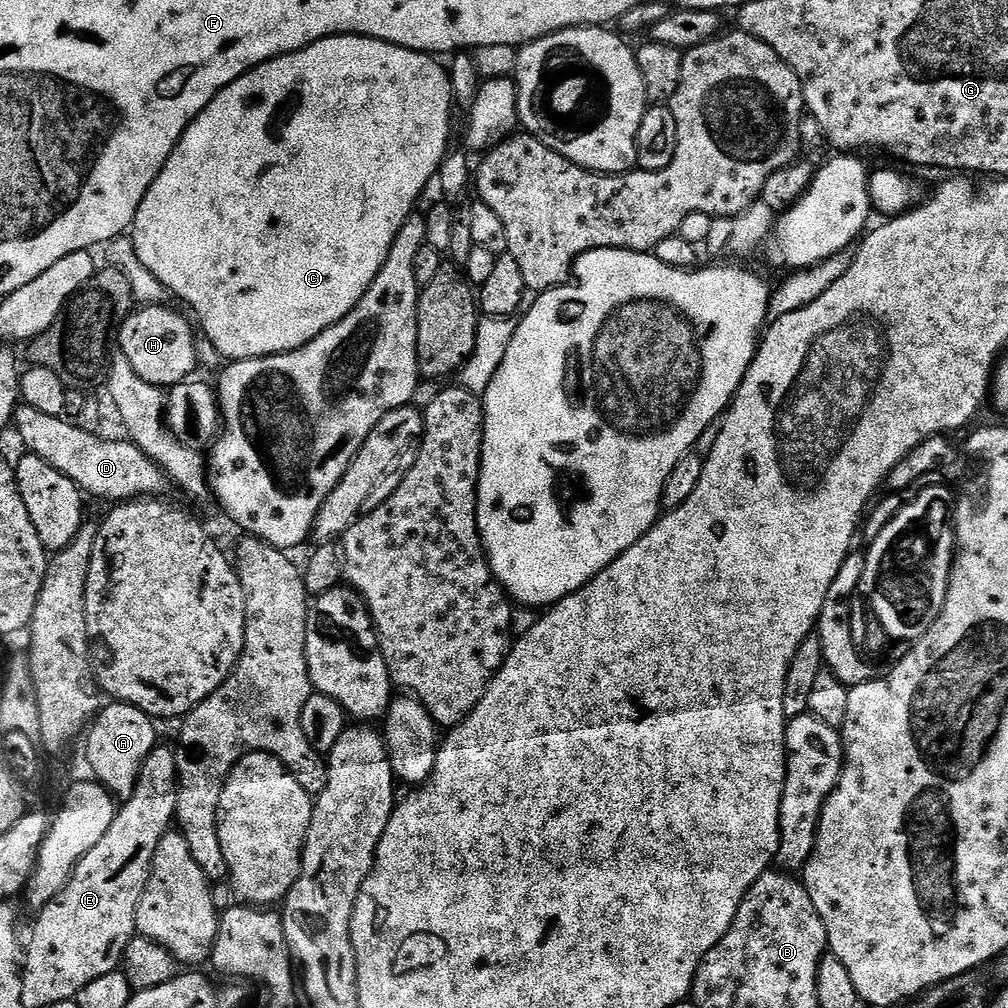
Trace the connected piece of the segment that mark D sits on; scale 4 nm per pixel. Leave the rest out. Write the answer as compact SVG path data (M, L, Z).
M21 403L20 407L17 408L14 432L20 435L21 442L28 447L25 449L31 455L50 462L50 466L54 466L54 470L69 476L80 487L80 491L89 497L97 496L100 500L112 500L111 502L127 502L137 498L156 498L163 493L160 491L170 484L170 480L163 469L155 464L136 444L129 441L104 441L102 437L94 433L86 433L85 430L80 430L71 419L64 416L42 414L38 410L34 410L34 406L29 404Z

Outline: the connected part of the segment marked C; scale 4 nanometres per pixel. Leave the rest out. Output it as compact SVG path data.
M328 36L326 39L314 42L302 50L291 52L285 56L276 56L272 60L262 62L258 67L250 69L246 74L242 74L242 78L230 82L230 86L223 88L212 99L210 106L206 106L206 110L202 110L202 114L198 114L188 123L188 128L182 134L178 146L174 146L170 158L166 158L158 178L154 178L150 190L146 190L146 198L142 198L142 206L138 206L136 222L130 229L130 235L136 246L138 258L146 266L146 270L150 270L150 274L154 274L154 278L158 278L158 282L162 282L162 286L171 295L173 292L178 299L185 300L192 307L193 313L191 312L191 315L195 317L198 324L198 319L200 319L200 324L204 327L204 332L208 335L209 342L222 355L229 356L227 358L229 361L254 360L257 356L278 356L281 352L293 352L296 348L306 346L311 340L318 338L326 329L334 326L342 318L346 318L350 314L350 310L354 310L354 306L358 306L358 302L362 302L366 290L370 290L374 278L378 278L378 270L382 270L382 266L390 254L390 246L394 246L394 238L398 238L398 230L402 230L402 226L417 211L416 203L419 202L420 195L427 190L428 183L431 180L433 183L437 179L440 164L450 151L448 139L452 136L452 108L454 109L452 83L448 77L447 67L443 63L440 65L436 60L439 59L427 52L415 52L409 48L394 46L390 42L382 42L374 38L366 38L365 36Z

